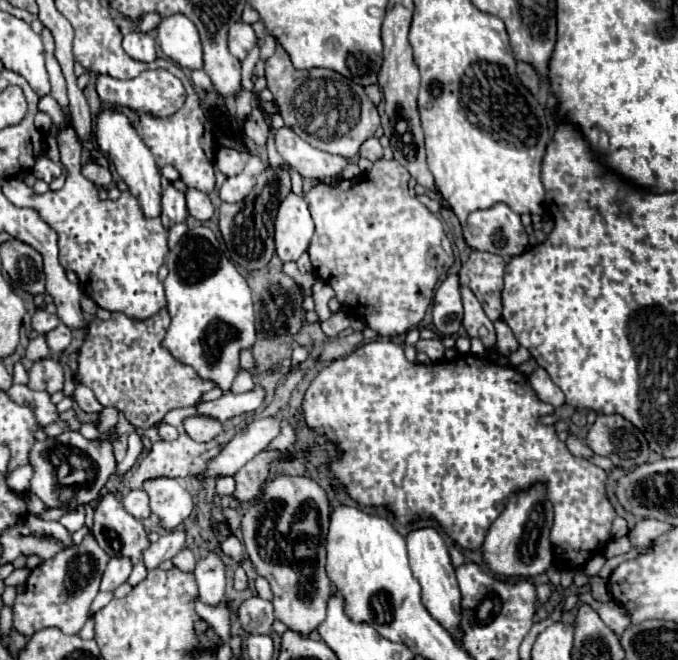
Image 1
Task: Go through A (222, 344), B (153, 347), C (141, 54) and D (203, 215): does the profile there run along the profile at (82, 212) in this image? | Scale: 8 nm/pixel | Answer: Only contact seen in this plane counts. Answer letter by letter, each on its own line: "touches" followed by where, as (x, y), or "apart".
A: touches (164, 294)
B: touches (133, 318)
C: apart
D: apart

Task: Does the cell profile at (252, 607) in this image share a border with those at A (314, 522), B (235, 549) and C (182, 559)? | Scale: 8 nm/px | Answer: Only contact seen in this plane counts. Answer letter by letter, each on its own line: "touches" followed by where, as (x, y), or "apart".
A: touches (273, 609)
B: apart
C: apart

